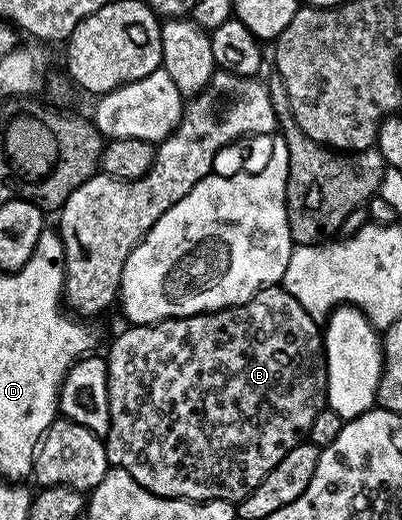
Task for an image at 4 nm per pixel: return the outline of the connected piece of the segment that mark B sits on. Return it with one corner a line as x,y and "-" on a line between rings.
269,285
267,289
259,289
253,297
246,303
241,305
231,305
229,309
213,309
206,313
195,313
193,317
171,317
168,321
159,321
153,325
134,325
129,324
128,329
124,329
112,341
112,346
106,352
106,360
108,363
108,394
110,395
110,431
104,441
104,450
108,452
109,466
126,471
132,476
142,487
146,487
146,491
150,491
159,497
175,497
182,501
230,501
238,503
246,495
250,495
250,491
254,491
254,487
258,487
258,483
262,483
262,479
266,479
266,475
270,475
270,471
274,471
274,467
278,467
278,463
282,458
290,452
295,446
301,444
307,438
310,431
310,425
317,418
318,413
325,409
328,403
328,380
326,379
326,363
324,362
324,338
322,329
318,322
303,309
298,299
294,299
294,295
290,295
280,285

